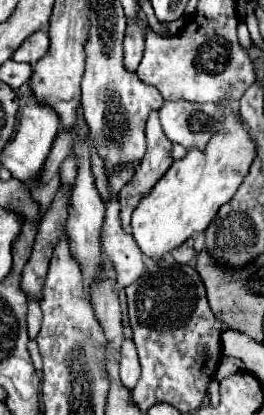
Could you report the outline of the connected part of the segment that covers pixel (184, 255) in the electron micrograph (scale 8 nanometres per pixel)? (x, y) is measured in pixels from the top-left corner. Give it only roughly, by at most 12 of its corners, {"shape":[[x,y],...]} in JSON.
{"shape":[[188,239],[172,251],[174,261],[188,265],[196,257],[194,241]]}

